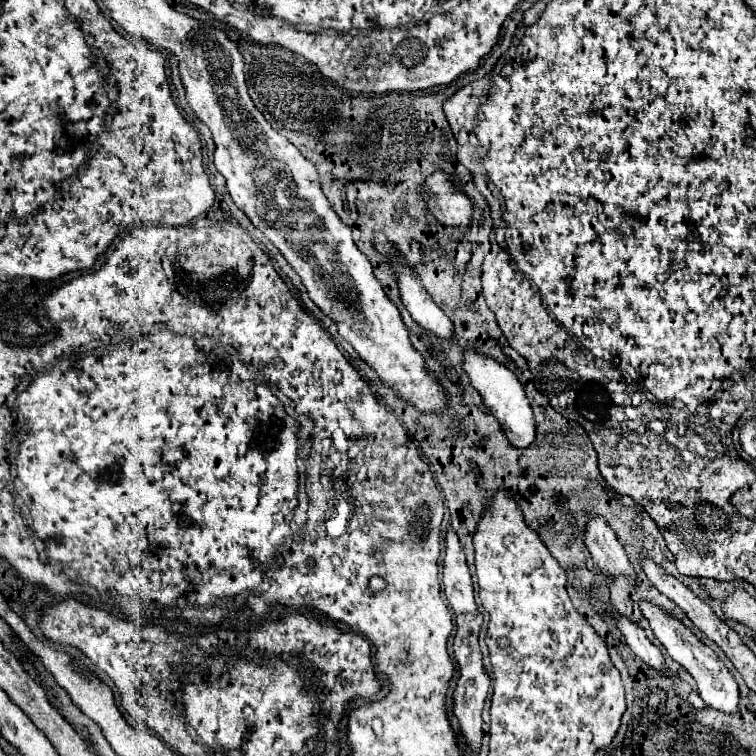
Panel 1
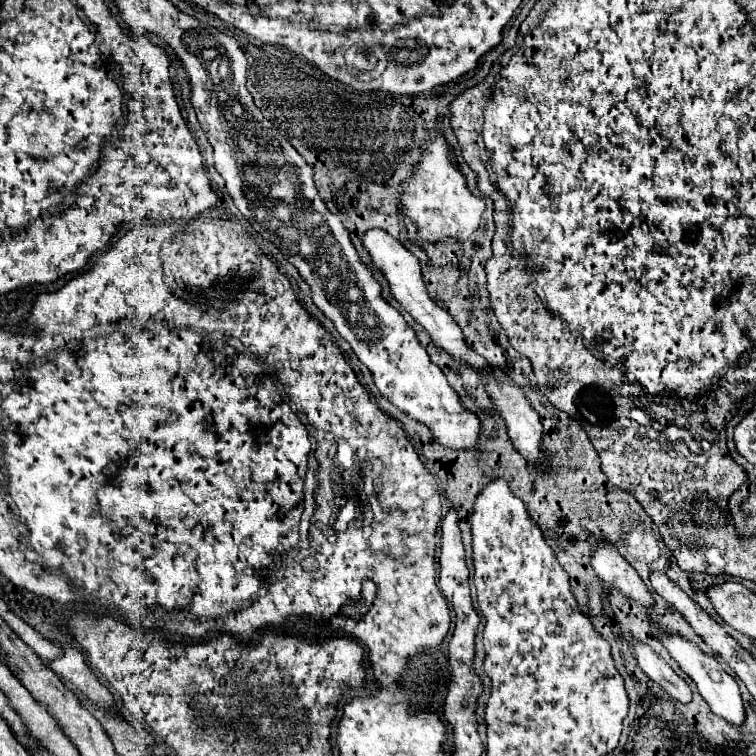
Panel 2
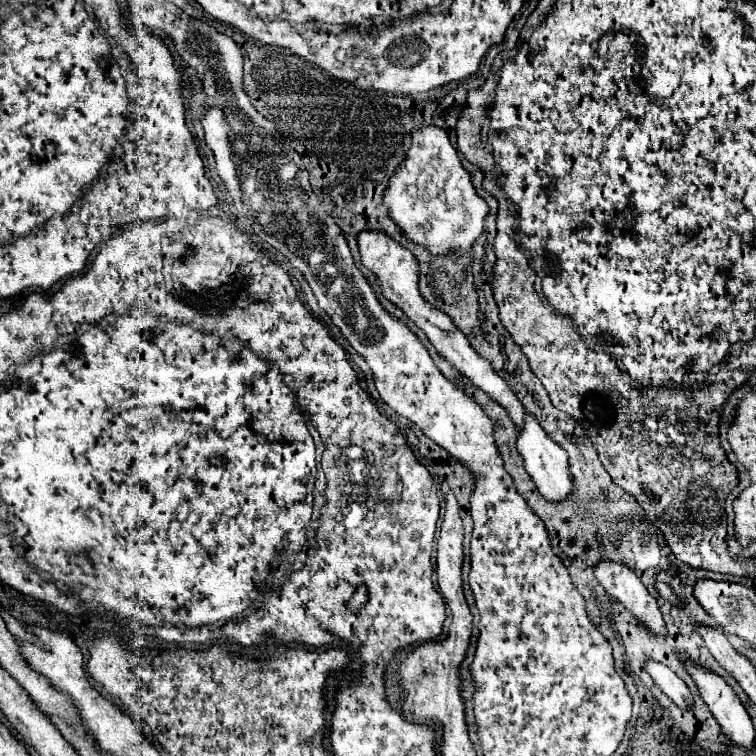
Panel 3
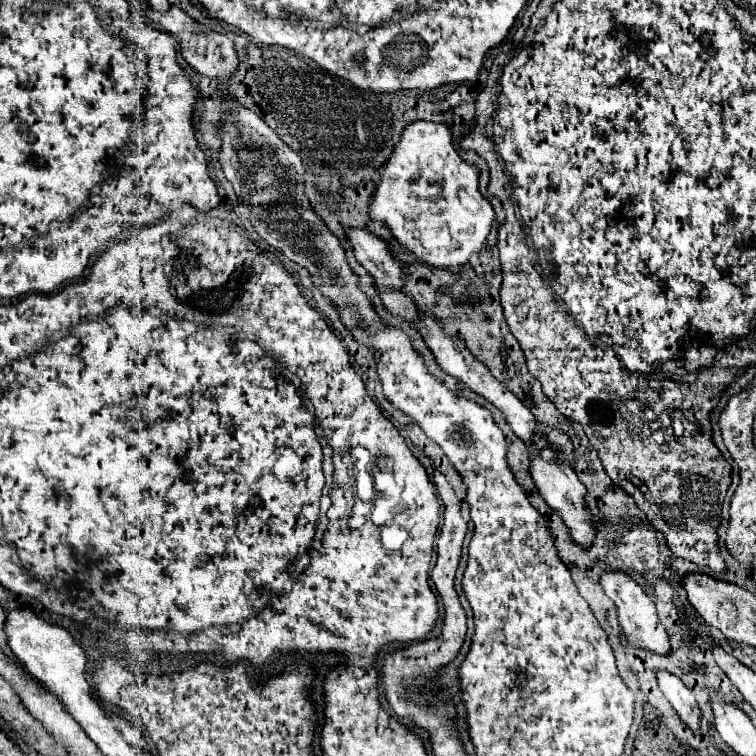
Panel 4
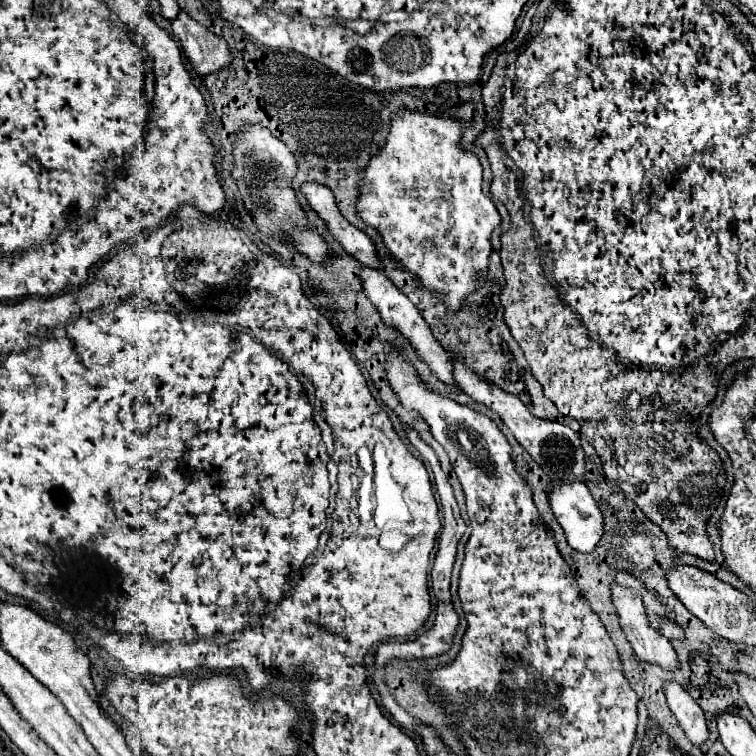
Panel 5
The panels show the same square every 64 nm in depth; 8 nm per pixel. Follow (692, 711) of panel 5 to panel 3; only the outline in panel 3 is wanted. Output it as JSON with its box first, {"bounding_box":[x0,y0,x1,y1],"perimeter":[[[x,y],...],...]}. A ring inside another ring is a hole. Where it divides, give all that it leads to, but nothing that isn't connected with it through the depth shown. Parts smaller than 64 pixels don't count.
{"bounding_box":[644,658,692,708],"perimeter":[[[646,658],[644,668],[650,674],[650,678],[654,680],[654,684],[668,698],[672,698],[680,708],[690,708],[692,706],[692,694],[690,694],[688,686],[668,666],[664,666],[664,664],[660,664],[660,662],[652,660],[652,658]]]}

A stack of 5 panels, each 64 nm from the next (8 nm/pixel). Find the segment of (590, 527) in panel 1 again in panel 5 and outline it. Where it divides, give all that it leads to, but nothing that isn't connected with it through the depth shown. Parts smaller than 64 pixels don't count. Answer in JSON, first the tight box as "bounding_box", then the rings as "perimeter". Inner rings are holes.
{"bounding_box":[610,582,678,670],"perimeter":[[[614,582],[610,586],[610,590],[612,590],[612,602],[614,602],[618,618],[620,618],[620,626],[624,630],[630,646],[634,648],[636,656],[640,660],[646,660],[650,664],[658,664],[662,668],[670,668],[670,670],[678,668],[678,658],[676,658],[676,652],[674,652],[670,640],[664,638],[664,636],[660,636],[660,632],[650,626],[648,616],[646,616],[646,606],[642,602],[642,596],[636,590],[632,590],[632,588],[624,586],[624,584],[618,584],[618,582]]]}

